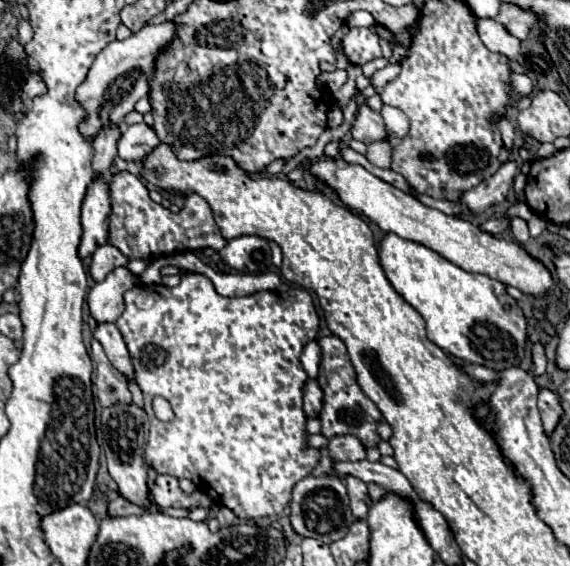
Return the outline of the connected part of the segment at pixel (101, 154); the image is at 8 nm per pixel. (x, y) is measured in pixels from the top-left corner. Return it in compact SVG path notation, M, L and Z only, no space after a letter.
M105 124L93 138L95 144L95 172L109 172L111 162L117 154L117 140L121 136L119 124Z

